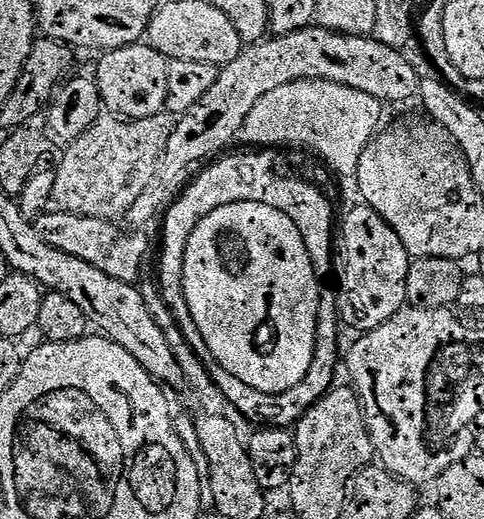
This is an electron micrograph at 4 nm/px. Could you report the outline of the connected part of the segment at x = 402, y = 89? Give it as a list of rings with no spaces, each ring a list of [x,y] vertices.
[[[311,27],[270,35],[254,45],[246,45],[242,53],[232,59],[232,63],[219,68],[216,83],[212,83],[208,95],[204,95],[196,107],[177,118],[168,139],[166,154],[156,167],[156,175],[152,175],[152,183],[144,187],[144,195],[140,195],[140,199],[136,199],[136,203],[132,203],[124,215],[124,221],[130,224],[127,226],[134,231],[145,230],[145,225],[154,216],[157,218],[169,209],[178,197],[178,180],[193,165],[201,166],[233,146],[230,144],[241,134],[248,111],[252,111],[252,107],[256,107],[256,103],[260,103],[268,91],[276,91],[276,87],[284,87],[284,83],[297,81],[340,83],[364,91],[364,95],[372,95],[383,103],[410,101],[413,97],[415,100],[420,93],[420,71],[412,61],[400,51],[385,46],[373,35],[338,33],[334,29]]]

